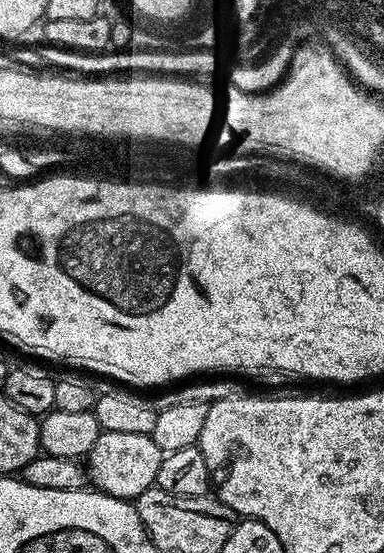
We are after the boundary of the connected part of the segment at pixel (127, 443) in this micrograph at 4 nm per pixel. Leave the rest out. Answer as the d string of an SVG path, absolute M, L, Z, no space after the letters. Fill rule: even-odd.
M103 432L88 455L88 474L93 485L114 498L137 500L158 481L164 451L149 434Z

